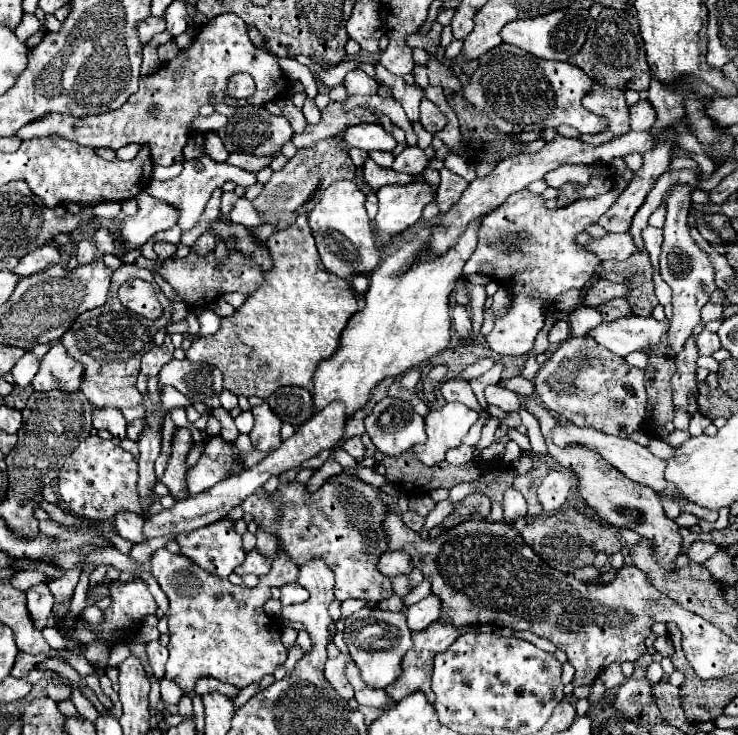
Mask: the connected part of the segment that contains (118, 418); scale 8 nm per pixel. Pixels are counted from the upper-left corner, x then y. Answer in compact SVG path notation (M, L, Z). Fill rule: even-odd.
M103 406L103 408L95 408L93 410L93 426L97 430L109 430L115 438L123 440L125 438L127 420L123 418L123 414L121 414L119 408Z

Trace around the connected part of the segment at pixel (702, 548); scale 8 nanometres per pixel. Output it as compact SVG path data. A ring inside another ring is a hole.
M693 542L689 548L687 548L687 558L697 562L697 564L703 564L707 558L711 558L719 548L711 542Z

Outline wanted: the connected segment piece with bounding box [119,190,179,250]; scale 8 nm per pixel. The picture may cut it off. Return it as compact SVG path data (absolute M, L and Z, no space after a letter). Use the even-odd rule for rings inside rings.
M145 190L137 196L137 204L137 216L125 218L119 230L119 240L123 242L125 250L135 250L143 246L157 232L175 226L179 218L179 210L175 210L175 206L167 206L165 202L147 196Z

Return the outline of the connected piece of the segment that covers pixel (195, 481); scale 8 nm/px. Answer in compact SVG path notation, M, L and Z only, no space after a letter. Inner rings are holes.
M214 436L204 442L204 450L199 462L187 470L189 494L199 494L213 484L219 476L225 476L239 462L239 448L225 442L221 436Z

